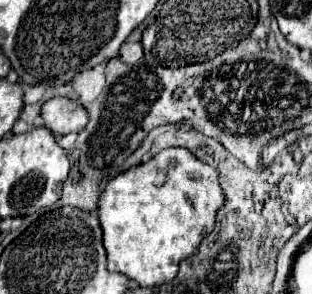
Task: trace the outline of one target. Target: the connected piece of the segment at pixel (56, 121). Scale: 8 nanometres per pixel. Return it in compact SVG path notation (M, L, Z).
M58 96L50 98L42 106L44 126L56 132L56 136L64 136L68 132L80 132L88 124L88 110L72 98Z

